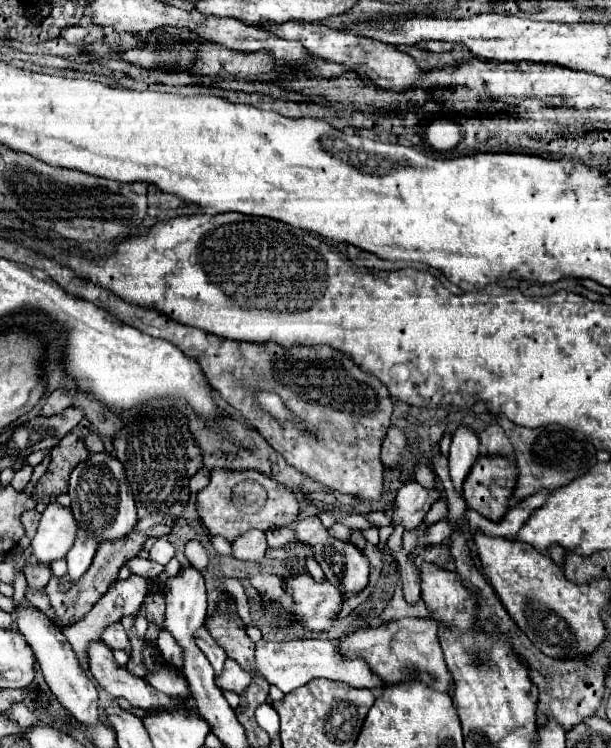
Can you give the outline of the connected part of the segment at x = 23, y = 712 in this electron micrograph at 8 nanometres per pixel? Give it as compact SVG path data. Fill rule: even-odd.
M17 703L11 713L13 713L13 719L15 719L21 727L31 727L31 725L39 723L39 719L37 719L33 713L29 713L23 703Z

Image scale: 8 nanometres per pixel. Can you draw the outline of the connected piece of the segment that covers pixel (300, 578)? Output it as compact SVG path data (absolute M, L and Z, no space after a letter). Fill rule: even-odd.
M309 573L289 577L285 589L293 595L295 615L301 615L301 621L313 631L327 631L345 601L329 581L317 583Z

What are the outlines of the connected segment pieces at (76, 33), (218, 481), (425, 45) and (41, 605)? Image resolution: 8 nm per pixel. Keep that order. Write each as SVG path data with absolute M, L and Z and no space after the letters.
M75 25L75 27L67 27L61 35L63 35L69 43L81 43L81 41L87 37L87 29Z
M213 471L209 485L197 495L197 513L209 535L221 535L229 543L251 529L267 531L295 521L299 507L293 491L273 483L259 471Z
M421 41L421 43L417 43L415 47L441 53L441 51L449 51L449 49L451 49L451 43L447 43L447 41Z
M27 589L25 597L31 601L31 605L35 605L41 611L45 611L45 607L49 607L49 599L45 599L45 595L37 595L37 591L41 591L41 589L33 589L33 591Z

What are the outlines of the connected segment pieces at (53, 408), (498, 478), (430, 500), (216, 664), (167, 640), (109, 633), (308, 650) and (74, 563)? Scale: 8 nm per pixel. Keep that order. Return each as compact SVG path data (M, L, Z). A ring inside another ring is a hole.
M57 389L57 391L53 391L53 393L47 397L47 401L45 401L43 409L41 409L41 415L43 415L43 417L57 415L59 411L63 411L63 409L69 407L69 405L71 405L71 399L67 397L67 393L65 393L63 389Z
M479 457L463 485L467 507L481 513L489 521L499 523L507 513L507 481L511 493L515 477L517 469L505 457Z
M409 481L397 489L395 511L391 525L401 525L405 531L413 531L423 523L429 507L439 499L439 491L429 493L417 481Z
M201 627L201 631L197 631L197 645L199 649L205 653L205 657L209 659L209 663L213 665L215 675L219 677L223 673L223 661L225 661L225 651L213 641L213 637L209 635L209 631L205 627Z
M161 629L159 631L159 639L157 639L157 649L163 657L165 663L171 663L173 667L181 669L181 647L175 643L173 635L167 631L167 629Z
M115 623L113 627L109 627L101 639L109 649L121 649L131 655L131 643L129 643L129 637L121 623Z
M295 639L289 643L259 641L255 645L255 659L257 659L257 665L255 665L253 673L261 673L271 685L279 687L283 693L289 693L315 677L341 681L341 683L347 683L353 687L385 689L383 679L369 669L365 659L341 655L337 651L337 645L333 645L333 641L321 641L321 639Z
M81 533L73 547L69 549L65 561L67 561L67 577L69 581L79 581L81 575L89 569L91 559L97 551L97 543L93 543L93 539L89 539L85 533Z

